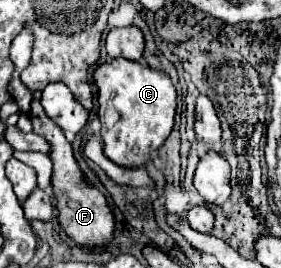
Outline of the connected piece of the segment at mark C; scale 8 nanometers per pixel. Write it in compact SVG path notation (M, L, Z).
M123 57L111 59L109 63L101 63L95 69L93 77L99 89L101 113L107 109L107 99L115 91L125 91L125 113L119 113L119 119L113 127L105 125L101 129L105 141L105 155L117 165L141 167L149 159L149 153L159 149L171 133L177 105L171 77L163 71L157 71L139 61L129 61Z

